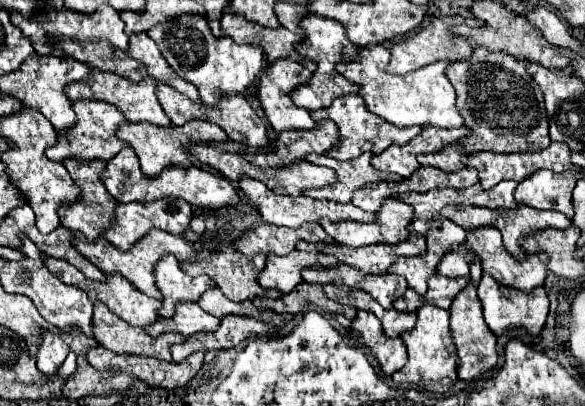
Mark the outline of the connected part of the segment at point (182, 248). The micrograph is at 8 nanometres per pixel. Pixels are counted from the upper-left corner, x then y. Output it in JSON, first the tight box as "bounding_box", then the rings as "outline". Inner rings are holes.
{"bounding_box":[72,229,196,299],"outline":[[[160,229],[148,231],[148,235],[144,235],[144,239],[138,239],[132,245],[132,249],[128,249],[128,251],[116,251],[116,247],[112,247],[112,243],[108,243],[104,237],[94,239],[90,243],[80,231],[74,231],[72,233],[72,245],[74,245],[74,249],[82,257],[86,257],[90,263],[94,263],[106,275],[110,275],[110,273],[122,273],[126,279],[130,279],[130,283],[136,285],[136,289],[140,289],[142,293],[146,293],[146,295],[150,295],[154,299],[160,299],[162,297],[162,293],[158,291],[158,287],[154,283],[154,263],[160,257],[172,253],[172,255],[178,257],[178,261],[194,261],[196,259],[196,251],[192,249],[190,243],[186,243],[178,235],[172,235],[172,233],[166,233],[166,231],[160,231]]]}

